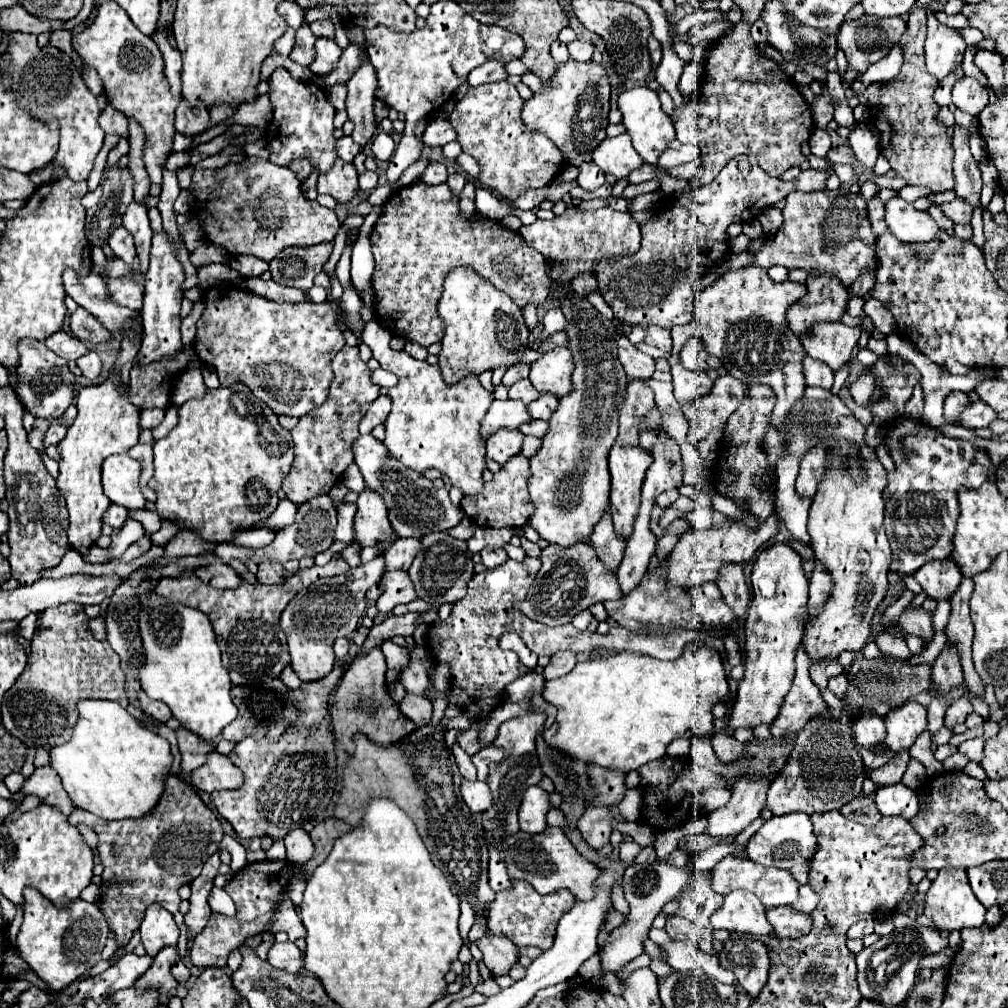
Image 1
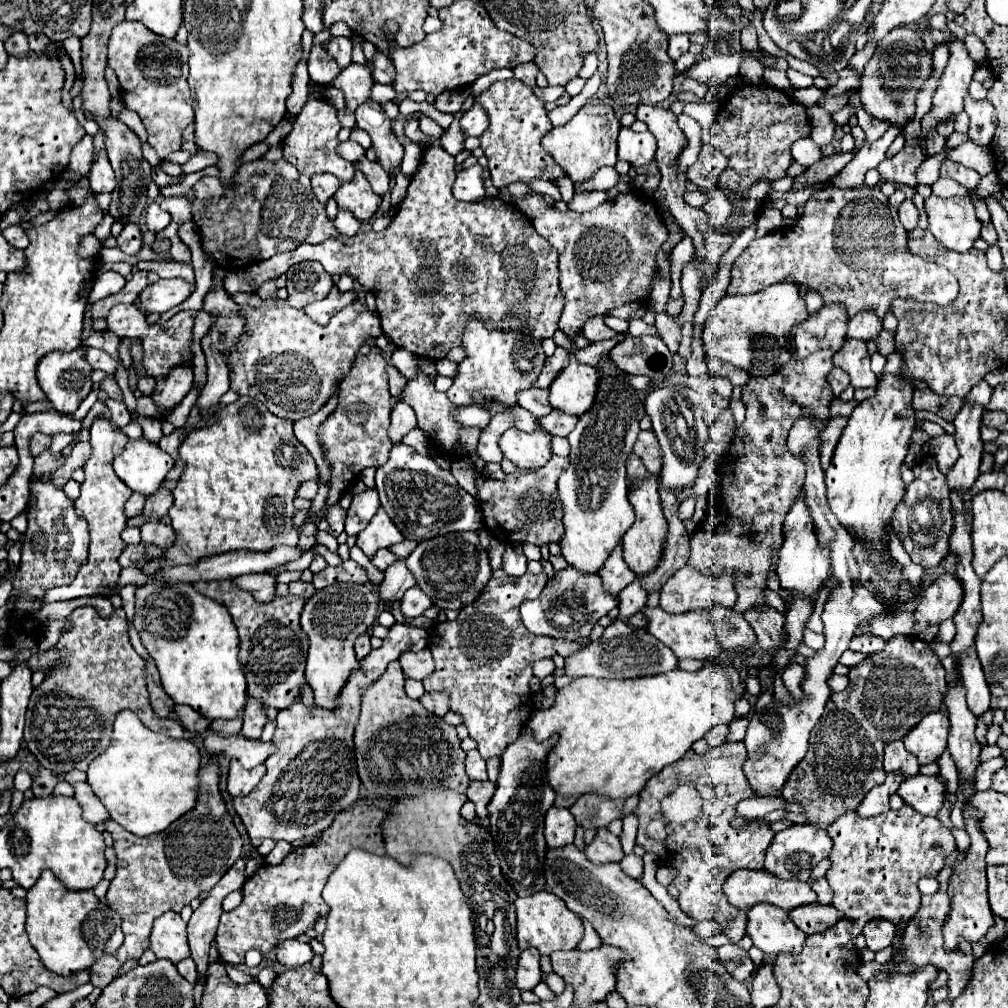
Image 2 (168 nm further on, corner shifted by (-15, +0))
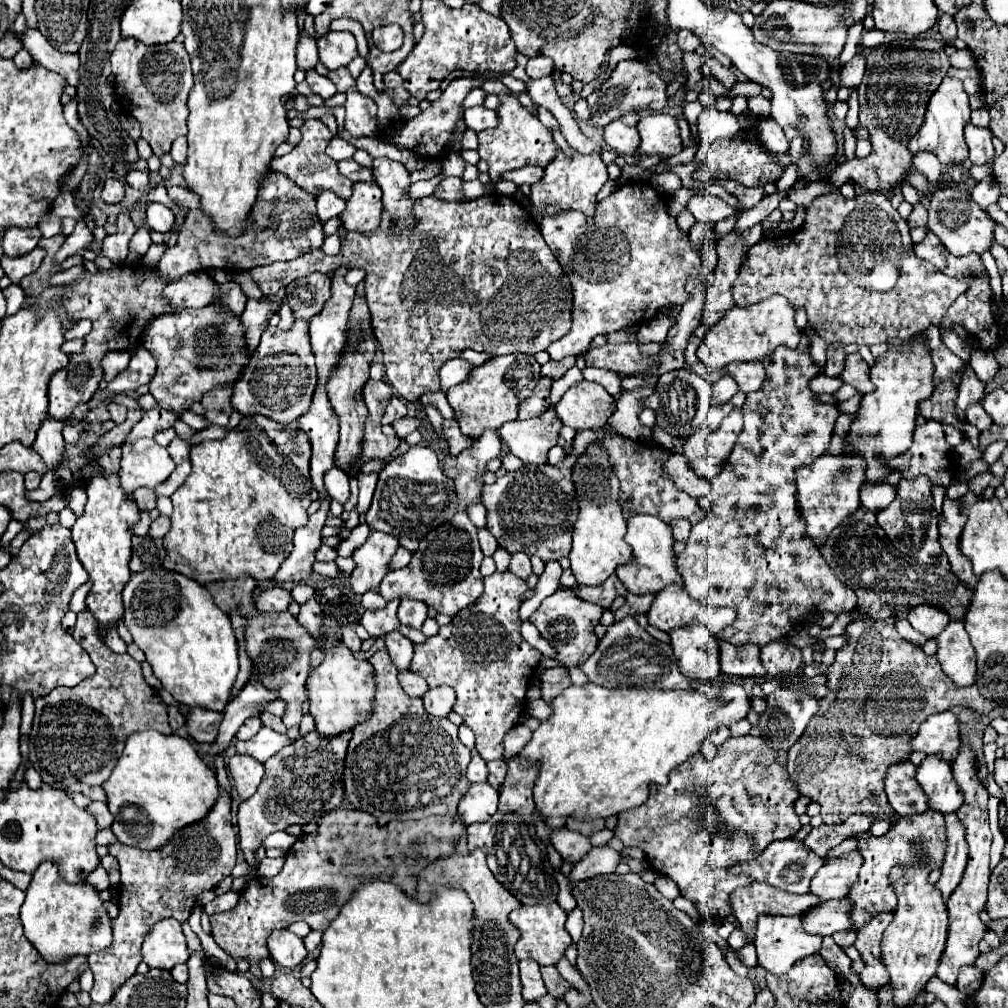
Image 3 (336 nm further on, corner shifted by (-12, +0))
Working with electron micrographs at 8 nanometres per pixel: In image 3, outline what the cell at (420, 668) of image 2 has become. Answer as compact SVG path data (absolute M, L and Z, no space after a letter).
M399 631L389 633L385 637L385 643L387 643L387 651L395 667L399 671L409 671L411 659L413 659L413 643L407 637L403 637Z

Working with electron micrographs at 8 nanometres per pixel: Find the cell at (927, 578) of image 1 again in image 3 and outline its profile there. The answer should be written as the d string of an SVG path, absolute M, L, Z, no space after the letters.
M917 605L909 611L907 621L915 631L919 631L925 637L937 637L945 625L949 623L949 613L937 605Z

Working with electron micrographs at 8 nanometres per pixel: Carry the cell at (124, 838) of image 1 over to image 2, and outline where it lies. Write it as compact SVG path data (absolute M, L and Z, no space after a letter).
M214 759L200 769L200 797L196 807L176 819L168 827L168 831L150 837L136 837L124 827L116 825L112 819L106 821L106 831L110 831L114 839L118 867L116 877L110 881L106 899L110 901L112 909L122 917L124 943L116 953L102 957L102 961L96 961L96 965L92 965L90 983L100 989L108 987L118 977L122 965L128 959L142 957L142 953L148 949L150 929L156 917L164 915L166 911L180 913L202 891L212 891L214 885L242 855L242 839L222 799L220 765Z

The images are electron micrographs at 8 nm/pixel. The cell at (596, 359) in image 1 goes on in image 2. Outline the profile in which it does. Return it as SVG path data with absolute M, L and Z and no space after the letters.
M604 357L600 365L602 365L602 369L600 369L602 379L600 379L600 387L596 393L596 401L594 401L592 409L578 419L576 429L568 435L568 441L572 447L570 467L558 479L558 493L560 493L560 501L564 505L564 529L566 529L566 535L560 541L562 557L568 561L568 565L578 569L580 573L598 573L600 565L604 565L604 561L608 559L608 553L612 553L612 549L616 549L616 545L620 545L620 537L624 537L624 533L628 531L628 527L634 521L634 509L628 501L628 491L626 491L624 461L632 451L632 445L640 433L638 423L646 413L638 391L632 389L626 381L612 377L620 369L610 361L610 357Z

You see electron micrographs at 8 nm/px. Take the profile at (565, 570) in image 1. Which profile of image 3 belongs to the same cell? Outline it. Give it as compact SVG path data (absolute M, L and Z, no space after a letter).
M569 587L569 589L559 589L551 597L543 599L539 609L533 611L533 615L529 617L529 621L537 627L541 637L545 637L557 649L555 659L569 669L569 667L575 667L577 661L583 661L585 657L589 657L589 653L593 653L597 645L597 635L593 629L599 623L601 613L603 613L601 605L583 601Z

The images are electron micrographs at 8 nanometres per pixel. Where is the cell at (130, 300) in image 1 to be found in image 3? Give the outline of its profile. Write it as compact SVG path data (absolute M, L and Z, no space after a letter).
M187 273L185 277L167 283L163 289L163 299L179 311L187 307L205 307L213 301L217 293L217 283L205 273Z

